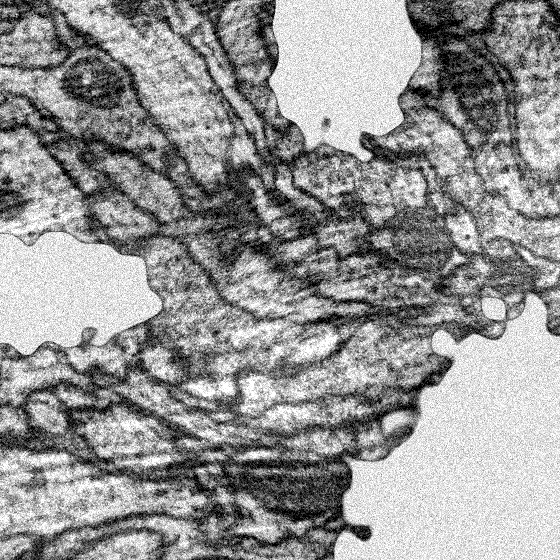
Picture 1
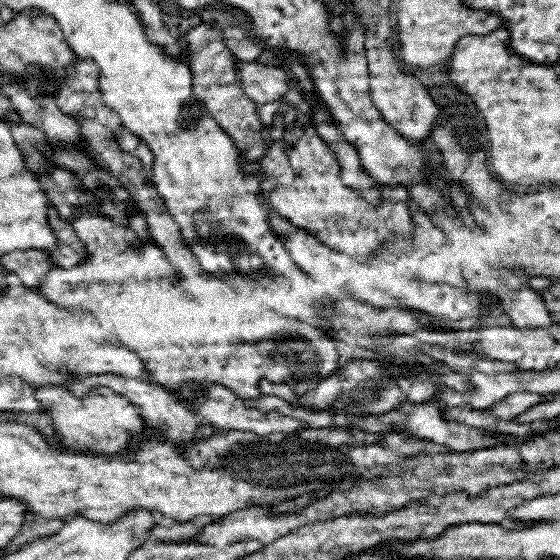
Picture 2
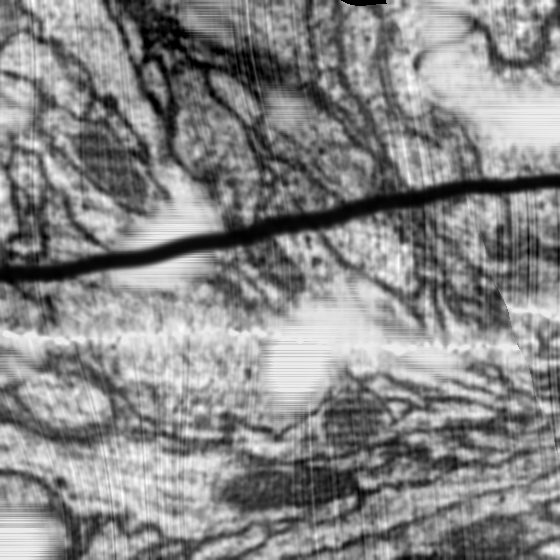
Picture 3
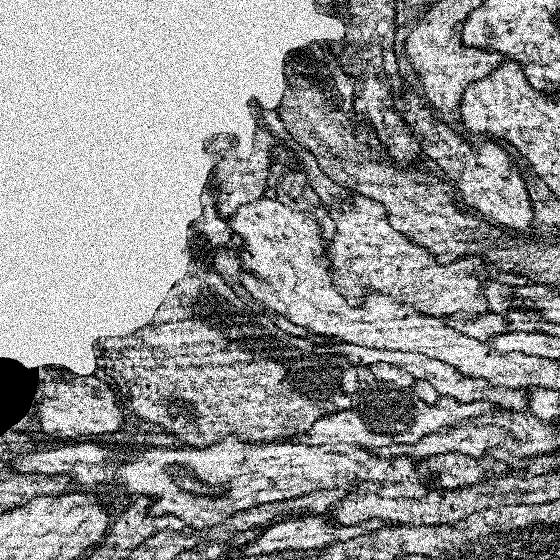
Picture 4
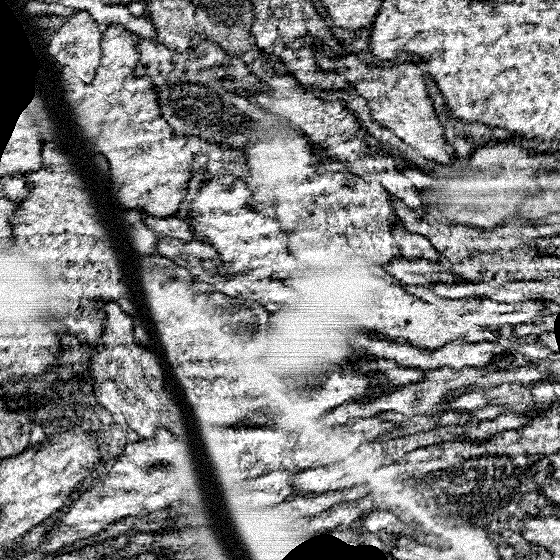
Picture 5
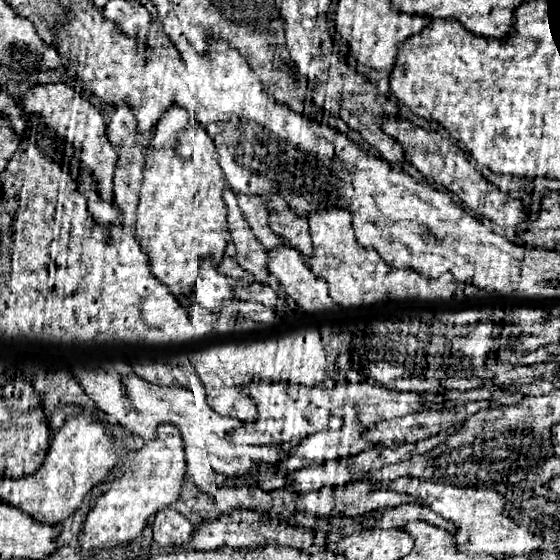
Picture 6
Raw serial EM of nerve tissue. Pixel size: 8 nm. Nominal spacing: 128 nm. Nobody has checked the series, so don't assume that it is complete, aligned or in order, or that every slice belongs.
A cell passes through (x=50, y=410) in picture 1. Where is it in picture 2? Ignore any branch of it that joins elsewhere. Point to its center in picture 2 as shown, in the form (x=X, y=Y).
(x=17, y=395)

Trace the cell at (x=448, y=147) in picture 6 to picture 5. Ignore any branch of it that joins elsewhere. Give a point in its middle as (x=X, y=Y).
(x=399, y=103)

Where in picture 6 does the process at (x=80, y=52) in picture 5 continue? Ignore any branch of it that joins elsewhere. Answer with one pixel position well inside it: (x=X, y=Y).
(x=64, y=305)

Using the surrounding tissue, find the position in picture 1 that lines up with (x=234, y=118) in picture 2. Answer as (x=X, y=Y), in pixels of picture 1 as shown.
(x=254, y=109)

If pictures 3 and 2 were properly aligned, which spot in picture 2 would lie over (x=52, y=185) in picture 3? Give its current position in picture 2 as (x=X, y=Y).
(x=67, y=183)

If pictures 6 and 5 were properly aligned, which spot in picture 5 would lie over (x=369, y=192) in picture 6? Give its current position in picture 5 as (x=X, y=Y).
(x=329, y=146)

